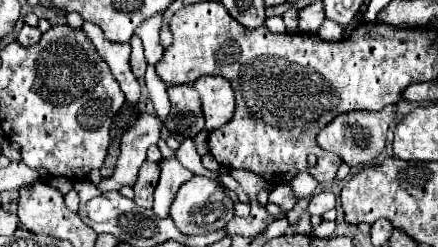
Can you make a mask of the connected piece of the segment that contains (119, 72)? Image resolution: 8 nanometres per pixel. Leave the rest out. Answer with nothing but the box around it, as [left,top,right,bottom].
[82,22,140,104]

